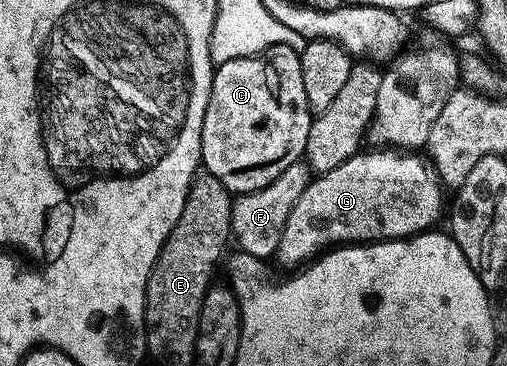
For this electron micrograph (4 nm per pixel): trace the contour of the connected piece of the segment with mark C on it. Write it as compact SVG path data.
M285 44L270 46L262 54L228 60L214 72L202 125L201 165L207 173L222 181L231 195L256 192L272 184L276 176L305 155L311 121L312 111L304 92L302 56L295 47Z

